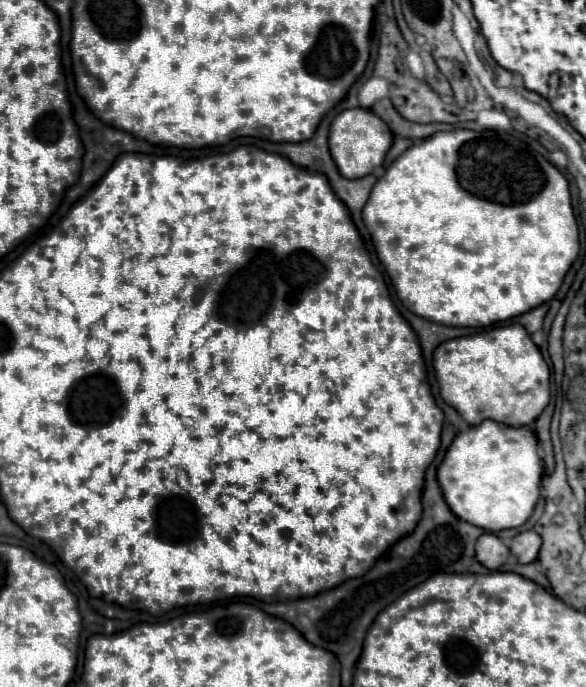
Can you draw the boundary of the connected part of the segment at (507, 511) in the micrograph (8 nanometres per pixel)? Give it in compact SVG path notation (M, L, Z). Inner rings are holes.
M485 420L457 434L437 470L451 512L489 532L523 526L541 496L543 460L537 454L537 444L531 426L513 428L495 420Z

